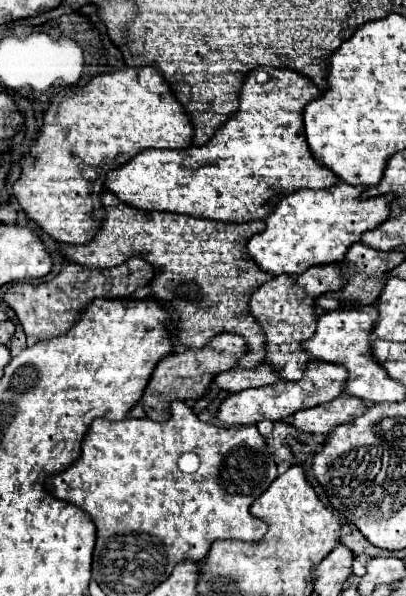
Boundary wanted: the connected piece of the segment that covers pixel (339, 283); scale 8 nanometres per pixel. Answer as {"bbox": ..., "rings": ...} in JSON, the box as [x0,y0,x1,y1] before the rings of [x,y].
{"bbox":[249,265,343,381],"rings":[[[315,265],[301,275],[279,275],[261,285],[251,293],[249,309],[253,317],[261,323],[265,333],[265,361],[271,365],[279,377],[287,381],[301,379],[301,373],[311,361],[311,357],[301,349],[301,341],[309,339],[315,331],[315,299],[327,291],[337,291],[343,287],[343,279],[337,265]]]}

